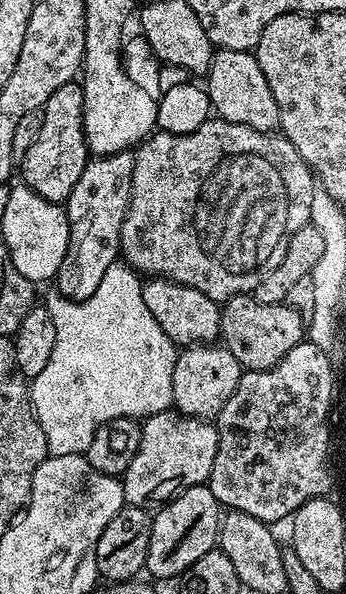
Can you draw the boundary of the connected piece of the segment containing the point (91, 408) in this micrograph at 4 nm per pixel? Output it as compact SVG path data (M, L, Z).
M122 260L114 262L109 268L109 272L105 272L105 280L101 280L101 284L97 288L97 292L93 292L93 296L89 296L80 302L74 302L64 298L58 292L52 292L45 299L45 305L47 311L53 316L53 325L57 327L57 344L53 344L53 356L49 360L49 364L45 364L41 376L30 379L29 393L31 395L31 408L35 411L35 419L41 424L41 432L45 432L47 453L50 457L56 458L57 456L69 456L70 454L83 454L89 448L89 443L93 440L93 432L97 432L97 428L101 428L101 424L105 424L109 420L117 420L118 418L146 420L152 414L172 409L173 368L175 367L177 347L174 342L169 340L169 336L165 336L165 332L161 332L161 324L157 324L157 320L153 320L153 312L149 312L149 307L145 304L143 282L140 275L132 270L126 262Z

